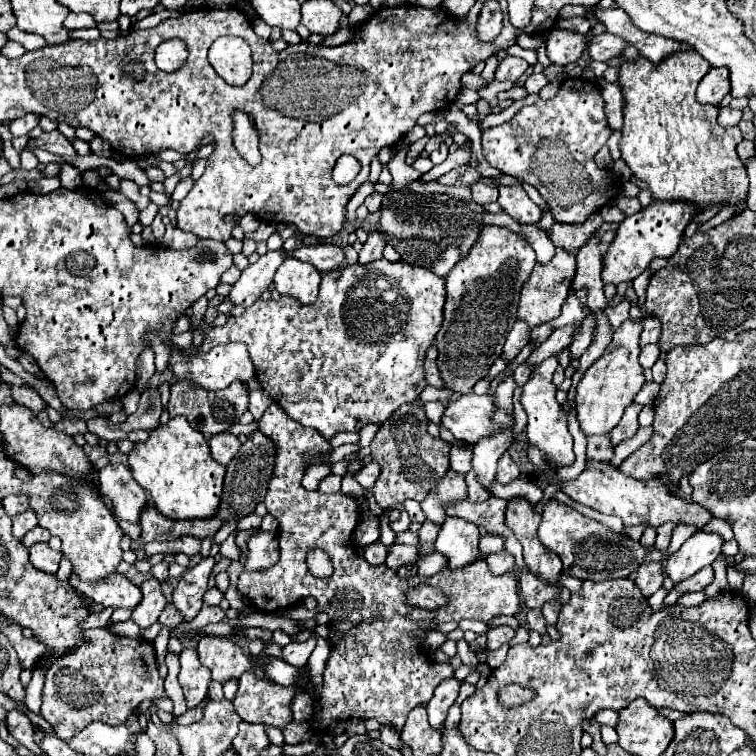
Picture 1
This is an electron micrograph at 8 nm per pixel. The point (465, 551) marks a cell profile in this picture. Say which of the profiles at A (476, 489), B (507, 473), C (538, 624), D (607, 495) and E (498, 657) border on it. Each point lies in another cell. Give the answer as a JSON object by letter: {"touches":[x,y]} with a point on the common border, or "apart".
{"A":"apart","B":"apart","C":"apart","D":"apart","E":"apart"}

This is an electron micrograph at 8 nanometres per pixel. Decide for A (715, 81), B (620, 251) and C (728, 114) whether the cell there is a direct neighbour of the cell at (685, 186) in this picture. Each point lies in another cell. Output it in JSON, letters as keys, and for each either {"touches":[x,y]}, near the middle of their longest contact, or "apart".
{"A":{"touches":[696,91]},"B":{"touches":[678,201]},"C":{"touches":[719,123]}}

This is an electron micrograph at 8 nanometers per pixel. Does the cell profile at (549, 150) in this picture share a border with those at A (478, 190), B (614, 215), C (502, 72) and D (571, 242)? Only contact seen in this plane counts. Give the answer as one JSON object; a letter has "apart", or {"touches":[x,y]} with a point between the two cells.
{"A":"apart","B":{"touches":[605,205]},"C":"apart","D":{"touches":[576,222]}}

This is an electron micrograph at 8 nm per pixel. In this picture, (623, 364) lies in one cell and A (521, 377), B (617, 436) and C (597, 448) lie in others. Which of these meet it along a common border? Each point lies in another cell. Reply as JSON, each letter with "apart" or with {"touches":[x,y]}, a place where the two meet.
{"A":"apart","B":{"touches":[621,418]},"C":{"touches":[598,435]}}

